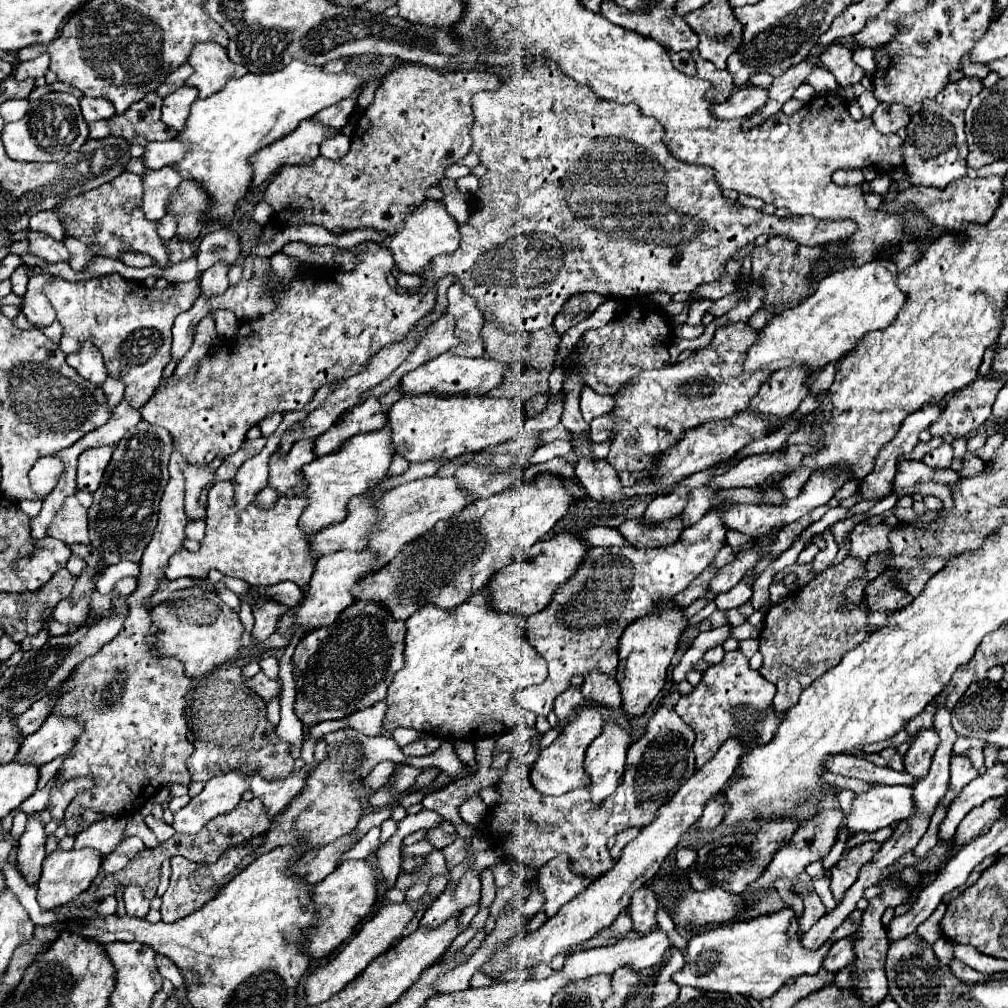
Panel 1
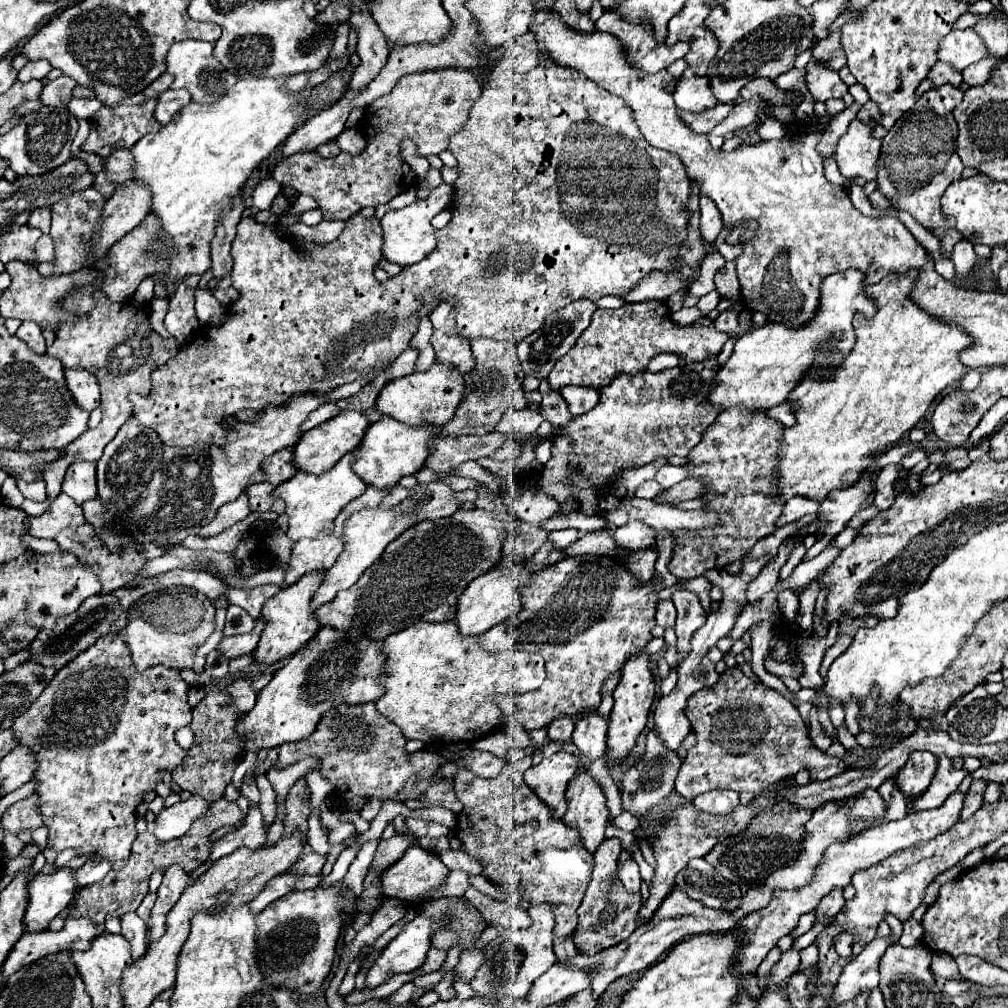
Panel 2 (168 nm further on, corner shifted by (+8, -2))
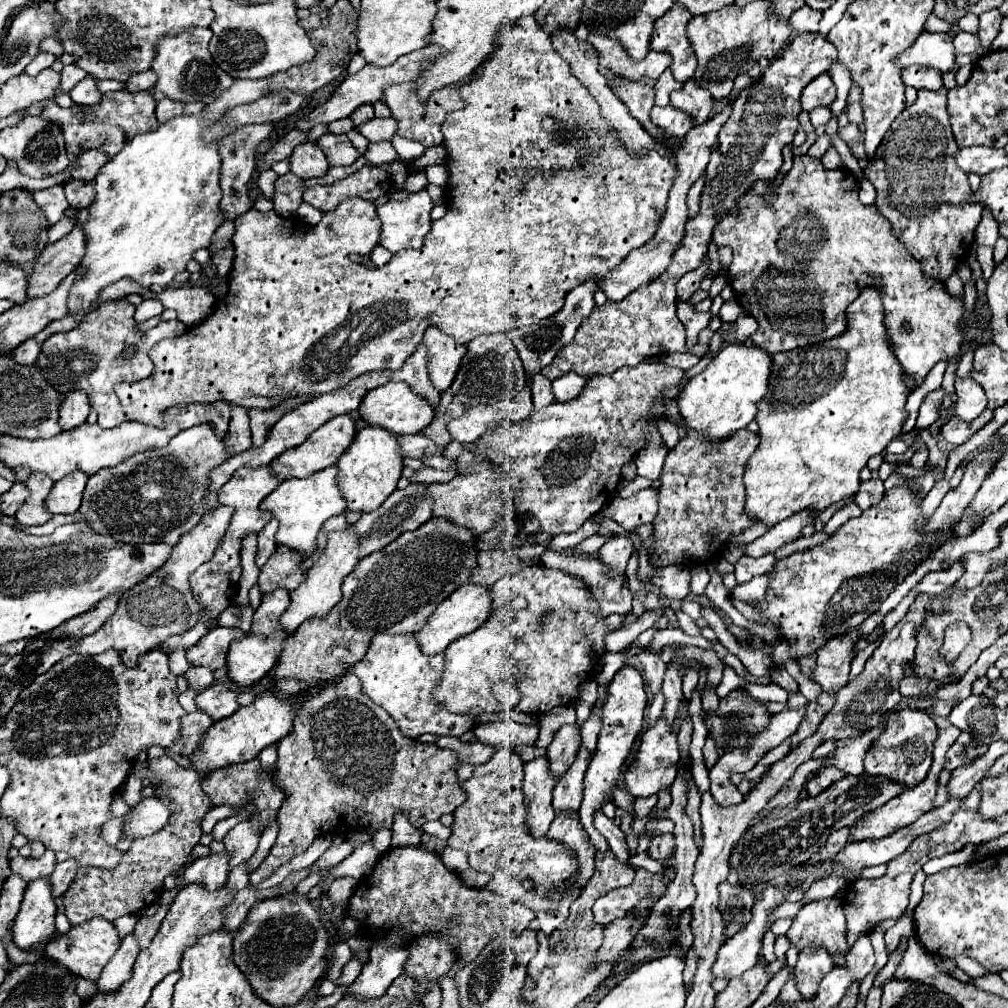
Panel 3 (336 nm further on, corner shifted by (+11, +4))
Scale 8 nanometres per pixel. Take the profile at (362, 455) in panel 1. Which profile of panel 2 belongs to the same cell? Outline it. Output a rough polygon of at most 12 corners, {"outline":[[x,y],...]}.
{"outline":[[357,452],[323,474],[297,472],[275,488],[297,542],[331,528],[367,484]]}

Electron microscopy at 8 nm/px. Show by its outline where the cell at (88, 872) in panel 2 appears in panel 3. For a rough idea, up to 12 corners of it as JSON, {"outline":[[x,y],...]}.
{"outline":[[78,862],[56,864],[50,884],[52,896],[62,896],[74,880]]}

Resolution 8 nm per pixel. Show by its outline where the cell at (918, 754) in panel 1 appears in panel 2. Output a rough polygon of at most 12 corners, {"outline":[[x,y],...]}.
{"outline":[[913,752],[895,780],[905,796],[919,796],[937,770],[935,756]]}

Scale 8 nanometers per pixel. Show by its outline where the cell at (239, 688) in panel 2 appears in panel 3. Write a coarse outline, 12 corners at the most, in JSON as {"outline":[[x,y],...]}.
{"outline":[[214,682],[196,696],[216,722],[240,708],[234,690]]}

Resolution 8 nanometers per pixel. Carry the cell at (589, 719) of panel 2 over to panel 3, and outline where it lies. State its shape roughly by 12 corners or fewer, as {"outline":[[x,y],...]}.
{"outline":[[590,752],[576,762],[558,780],[552,806],[556,816],[578,814]]}

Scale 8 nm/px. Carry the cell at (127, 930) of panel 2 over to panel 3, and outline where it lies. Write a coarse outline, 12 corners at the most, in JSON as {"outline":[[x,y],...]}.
{"outline":[[132,934],[122,940],[96,986],[112,994],[130,978],[140,948]]}

